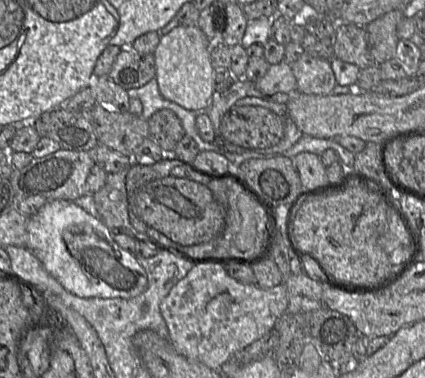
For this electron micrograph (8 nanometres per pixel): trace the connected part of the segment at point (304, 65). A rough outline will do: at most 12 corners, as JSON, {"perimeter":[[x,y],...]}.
{"perimeter":[[303,54],[291,64],[297,92],[329,95],[330,60]]}

